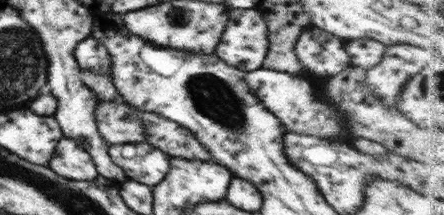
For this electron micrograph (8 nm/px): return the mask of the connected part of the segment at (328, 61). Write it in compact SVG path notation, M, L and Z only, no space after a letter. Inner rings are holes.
M317 26L305 29L299 36L294 50L304 72L311 76L337 75L350 65L346 41Z

